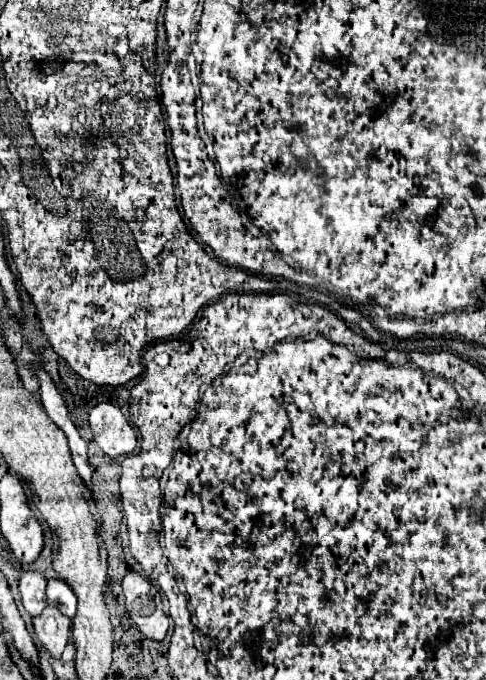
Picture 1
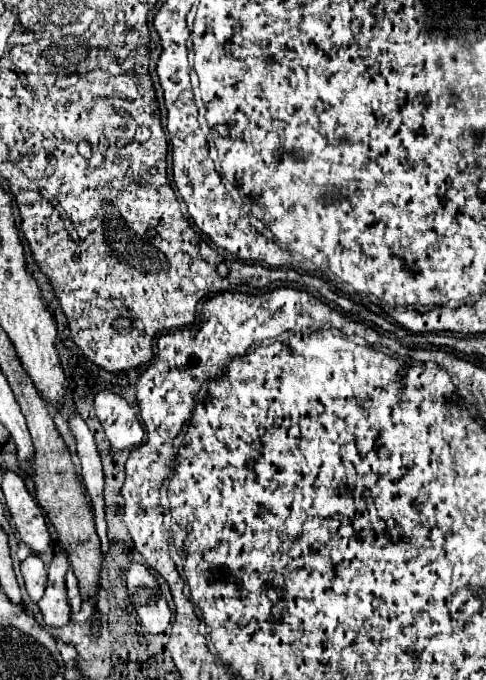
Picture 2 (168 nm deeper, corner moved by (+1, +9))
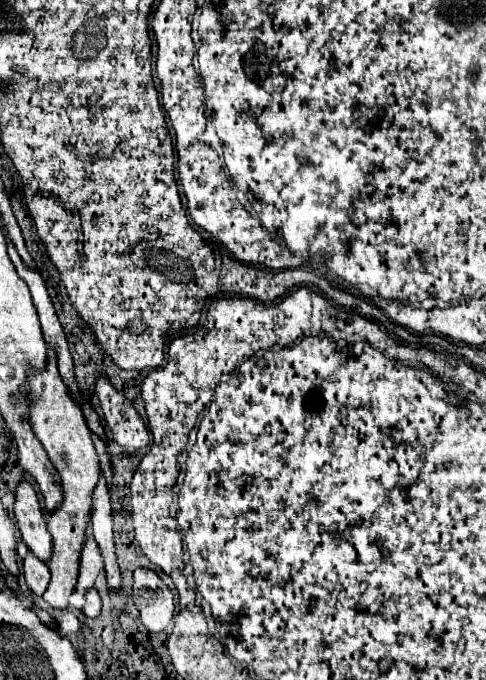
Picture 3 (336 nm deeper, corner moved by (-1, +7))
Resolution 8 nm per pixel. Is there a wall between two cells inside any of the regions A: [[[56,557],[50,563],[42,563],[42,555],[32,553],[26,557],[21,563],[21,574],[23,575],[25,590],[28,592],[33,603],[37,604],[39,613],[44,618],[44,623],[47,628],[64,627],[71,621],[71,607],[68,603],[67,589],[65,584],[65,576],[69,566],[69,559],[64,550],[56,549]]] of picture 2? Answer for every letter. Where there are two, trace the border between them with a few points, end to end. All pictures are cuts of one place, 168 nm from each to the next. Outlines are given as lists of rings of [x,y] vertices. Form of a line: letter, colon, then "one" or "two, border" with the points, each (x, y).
A: two, border (48, 565), (46, 568), (46, 586), (43, 595), (37, 603)

